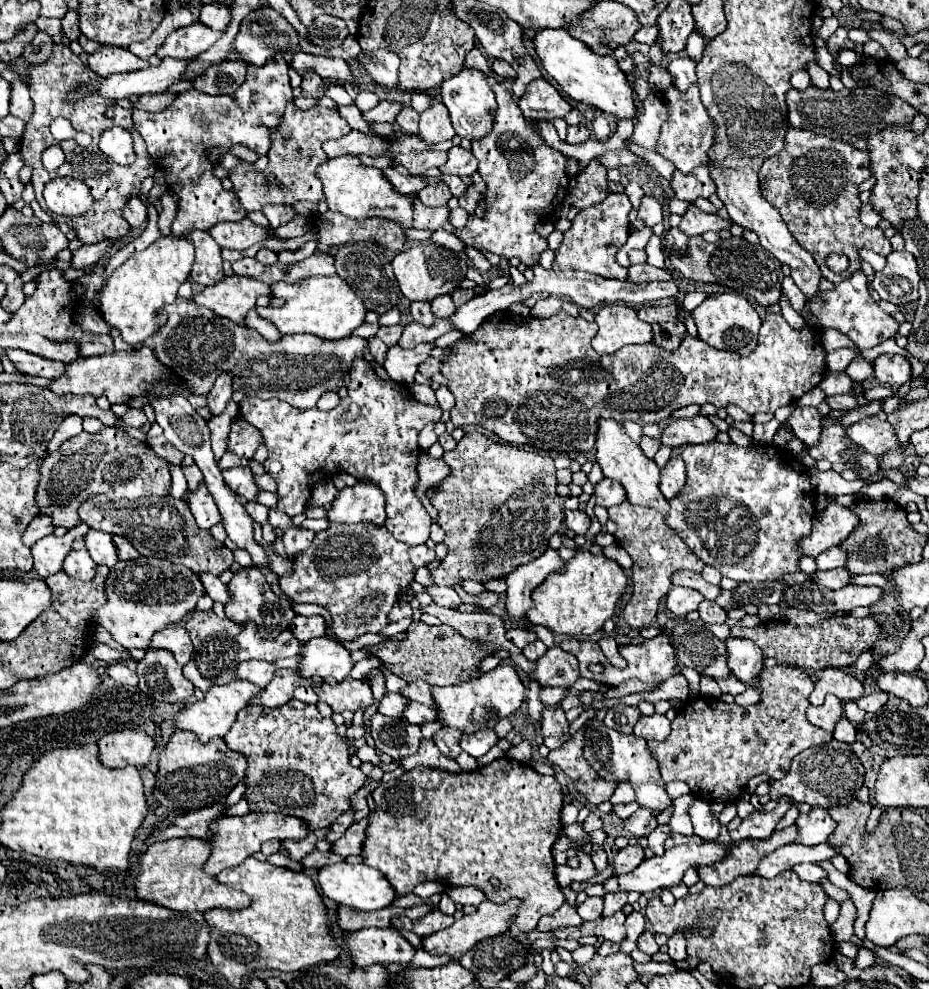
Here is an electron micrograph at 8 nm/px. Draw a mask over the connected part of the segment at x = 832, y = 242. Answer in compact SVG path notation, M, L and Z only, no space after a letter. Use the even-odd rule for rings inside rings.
M787 128L785 134L785 148L773 156L767 158L759 170L759 186L761 186L761 194L763 198L779 210L779 214L783 216L789 232L793 234L793 238L797 240L797 244L801 244L817 262L823 278L827 278L833 284L843 282L845 278L853 276L853 272L861 270L861 256L859 250L867 248L873 250L881 256L887 256L891 252L891 244L885 238L881 228L869 228L859 220L859 208L861 208L861 200L859 200L859 184L863 180L867 180L871 176L869 172L869 154L865 150L857 150L847 142L841 140L831 140L813 132L807 132L803 128ZM831 254L845 254L849 258L849 268L845 274L833 274L827 266L825 266L825 258Z

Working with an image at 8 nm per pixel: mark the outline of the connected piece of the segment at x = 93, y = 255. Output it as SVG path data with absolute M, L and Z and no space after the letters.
M105 240L105 242L99 242L99 244L93 244L93 246L81 246L79 250L73 252L73 258L71 258L71 268L79 270L79 268L87 268L91 264L97 264L103 254L111 248L111 240Z

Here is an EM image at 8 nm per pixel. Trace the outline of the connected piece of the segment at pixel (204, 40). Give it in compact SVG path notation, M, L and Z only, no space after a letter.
M193 22L191 26L171 32L163 46L157 50L157 58L163 60L165 56L169 56L175 60L193 60L197 52L211 48L221 34L223 32L215 32L201 22Z

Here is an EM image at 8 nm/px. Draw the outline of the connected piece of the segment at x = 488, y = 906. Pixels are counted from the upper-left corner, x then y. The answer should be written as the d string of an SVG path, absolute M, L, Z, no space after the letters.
M509 900L505 904L495 904L495 902L481 902L477 912L475 914L469 914L469 916L463 916L461 920L455 920L455 924L451 924L449 928L441 930L441 932L433 932L425 938L421 938L421 948L425 952L429 952L431 956L451 956L451 958L457 958L467 952L469 948L473 948L473 944L477 944L479 940L485 940L489 936L497 936L497 934L503 934L509 930L509 920L515 916L517 908L521 906L519 900Z

